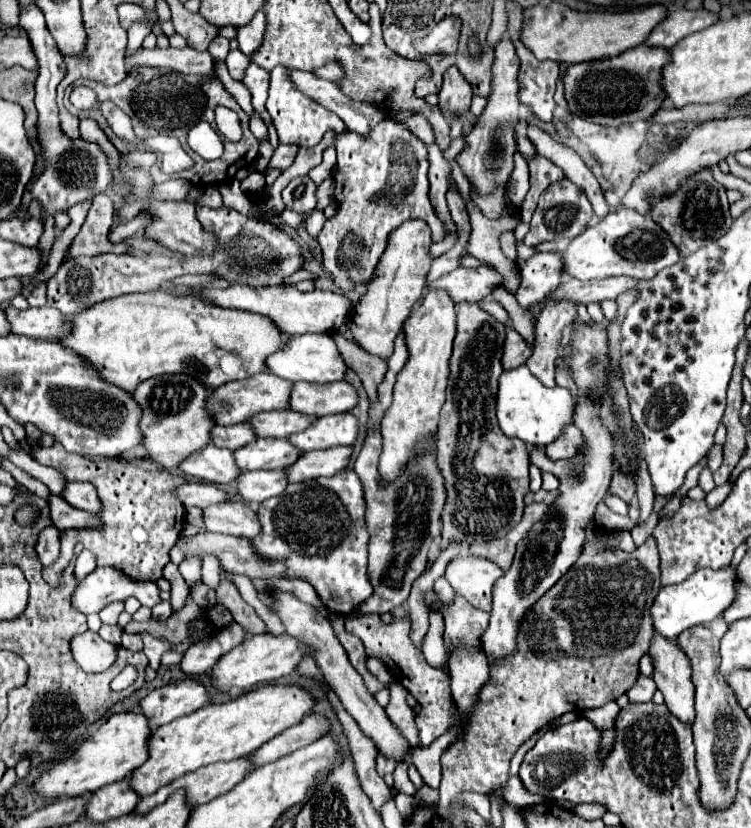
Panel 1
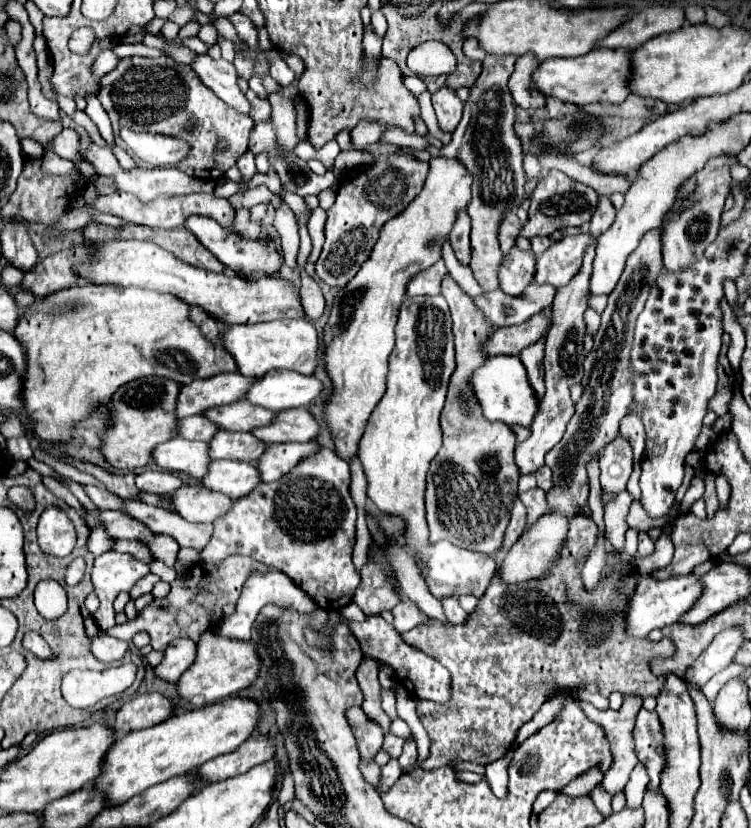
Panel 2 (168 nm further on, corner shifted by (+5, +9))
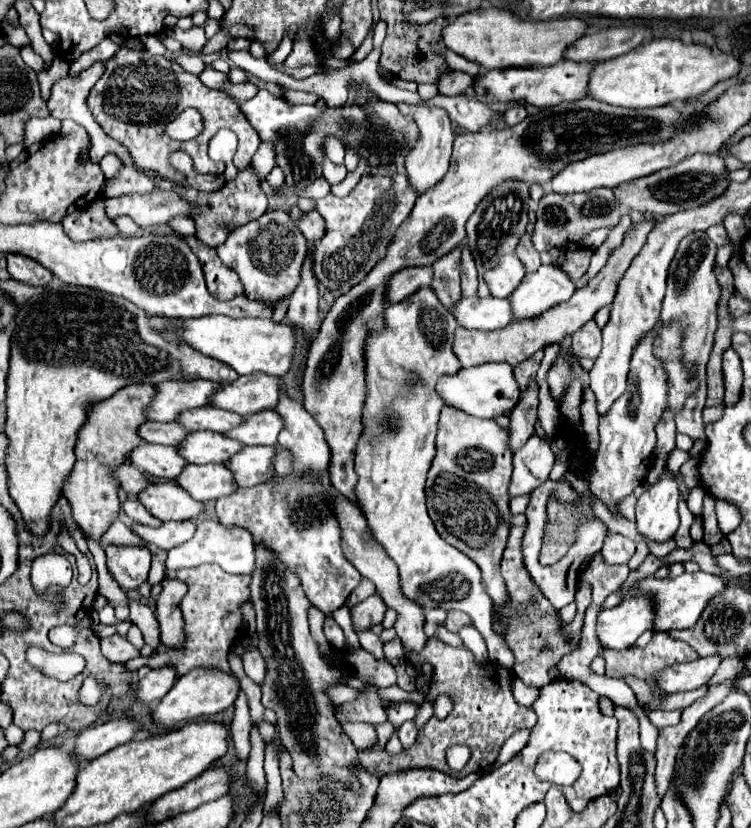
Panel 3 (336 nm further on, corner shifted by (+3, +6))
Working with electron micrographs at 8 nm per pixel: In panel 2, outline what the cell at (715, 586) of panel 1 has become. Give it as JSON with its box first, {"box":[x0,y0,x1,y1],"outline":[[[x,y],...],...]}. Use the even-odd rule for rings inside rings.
{"box":[626,574,702,638],"outline":[[[696,574],[686,576],[672,576],[668,580],[654,580],[654,578],[642,578],[638,582],[638,588],[634,590],[634,596],[630,598],[630,608],[626,610],[626,632],[634,638],[644,638],[654,628],[664,628],[668,624],[674,624],[680,620],[680,616],[694,606],[698,596],[702,594],[702,584]]]}

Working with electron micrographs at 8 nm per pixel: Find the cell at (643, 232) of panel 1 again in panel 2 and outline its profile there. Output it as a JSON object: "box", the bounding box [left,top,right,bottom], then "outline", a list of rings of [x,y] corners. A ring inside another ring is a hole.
{"box":[534,226,592,288],"outline":[[[584,226],[584,232],[578,236],[566,236],[558,242],[554,242],[536,262],[534,282],[536,284],[550,284],[554,288],[560,288],[570,282],[570,278],[580,270],[582,266],[582,252],[592,242],[588,234],[588,226]]]}

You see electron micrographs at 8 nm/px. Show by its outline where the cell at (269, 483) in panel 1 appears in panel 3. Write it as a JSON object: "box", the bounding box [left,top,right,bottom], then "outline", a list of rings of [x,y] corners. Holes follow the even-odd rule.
{"box":[176,465,238,501],"outline":[[[190,465],[184,467],[180,479],[176,479],[198,501],[216,501],[220,497],[236,493],[238,485],[234,473],[226,465]]]}

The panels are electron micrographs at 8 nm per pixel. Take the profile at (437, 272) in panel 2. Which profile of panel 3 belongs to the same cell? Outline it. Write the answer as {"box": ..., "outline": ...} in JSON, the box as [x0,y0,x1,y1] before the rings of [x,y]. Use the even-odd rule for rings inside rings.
{"box":[388,267,432,303],"outline":[[[408,267],[398,271],[390,279],[388,287],[388,303],[402,303],[410,299],[418,289],[432,285],[432,267]]]}

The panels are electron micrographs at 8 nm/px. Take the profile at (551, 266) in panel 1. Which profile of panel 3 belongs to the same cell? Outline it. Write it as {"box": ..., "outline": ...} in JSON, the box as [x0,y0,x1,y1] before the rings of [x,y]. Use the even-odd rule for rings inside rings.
{"box":[484,253,526,297],"outline":[[[510,253],[510,255],[504,255],[500,263],[484,275],[484,279],[494,297],[510,297],[512,291],[524,279],[524,275],[526,275],[526,269],[522,261],[514,253]]]}

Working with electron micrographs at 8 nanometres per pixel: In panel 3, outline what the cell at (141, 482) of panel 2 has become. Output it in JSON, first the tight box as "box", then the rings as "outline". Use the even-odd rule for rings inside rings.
{"box":[114,465,150,497],"outline":[[[130,465],[118,467],[114,475],[116,475],[116,479],[120,481],[120,487],[122,487],[128,495],[132,495],[132,497],[136,497],[138,493],[142,493],[142,491],[150,485],[150,481],[148,481],[136,467],[130,467]]]}

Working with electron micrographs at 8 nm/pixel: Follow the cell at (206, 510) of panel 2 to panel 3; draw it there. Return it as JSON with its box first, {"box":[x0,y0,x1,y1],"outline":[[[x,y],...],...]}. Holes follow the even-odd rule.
{"box":[138,481,206,521],"outline":[[[172,481],[152,483],[138,495],[138,499],[160,521],[192,521],[206,511],[206,505],[202,501],[192,499],[188,491]]]}

